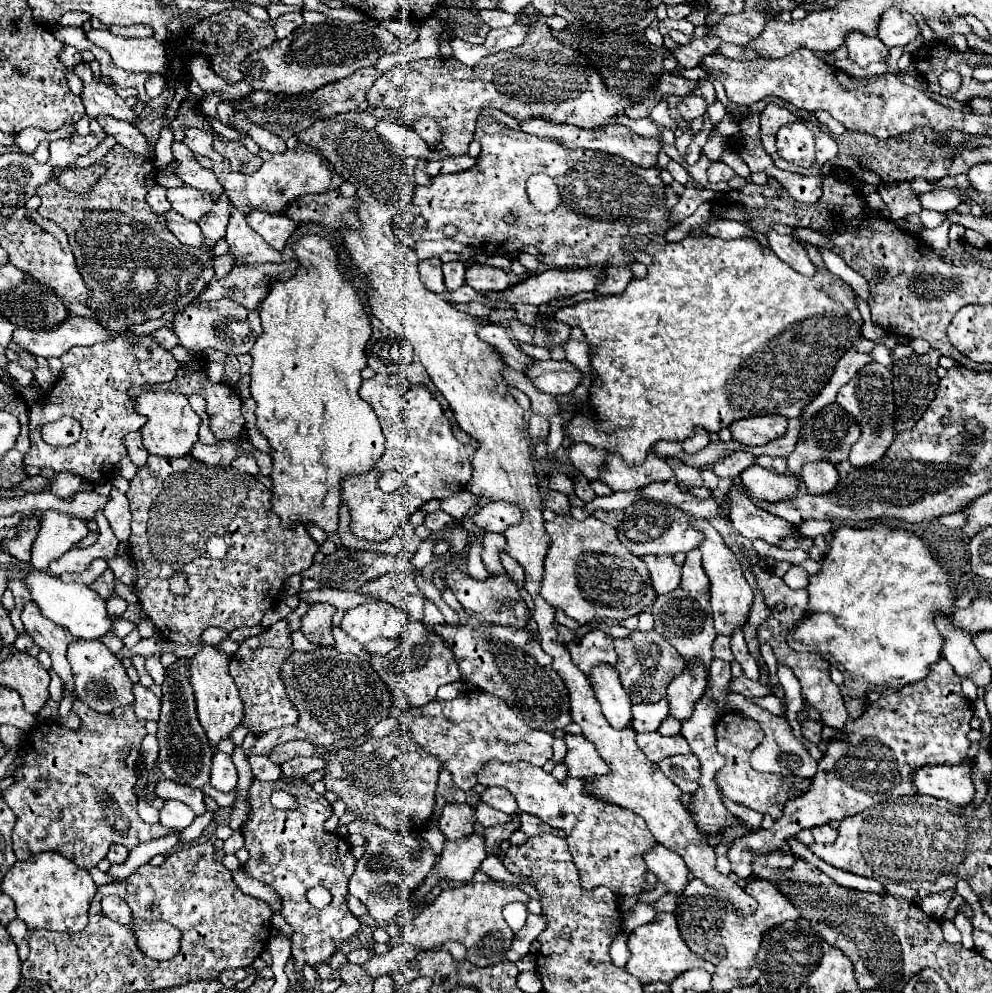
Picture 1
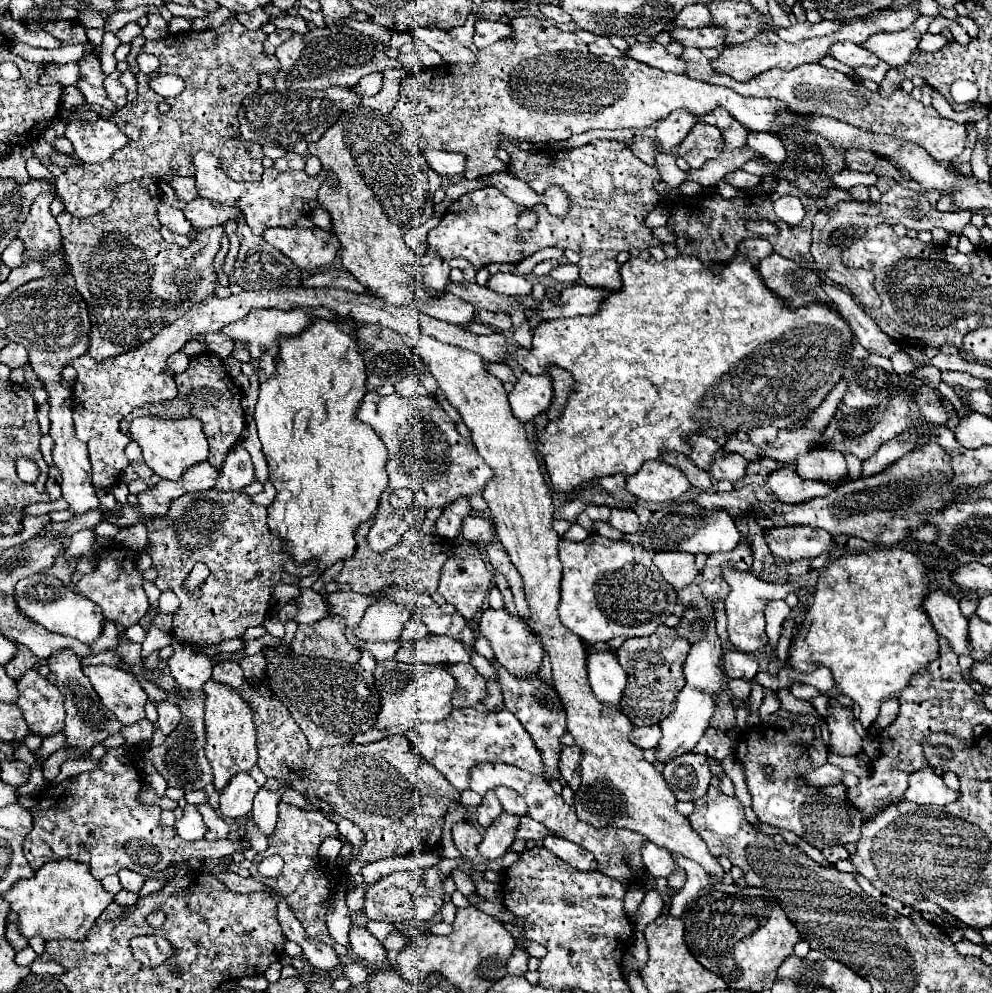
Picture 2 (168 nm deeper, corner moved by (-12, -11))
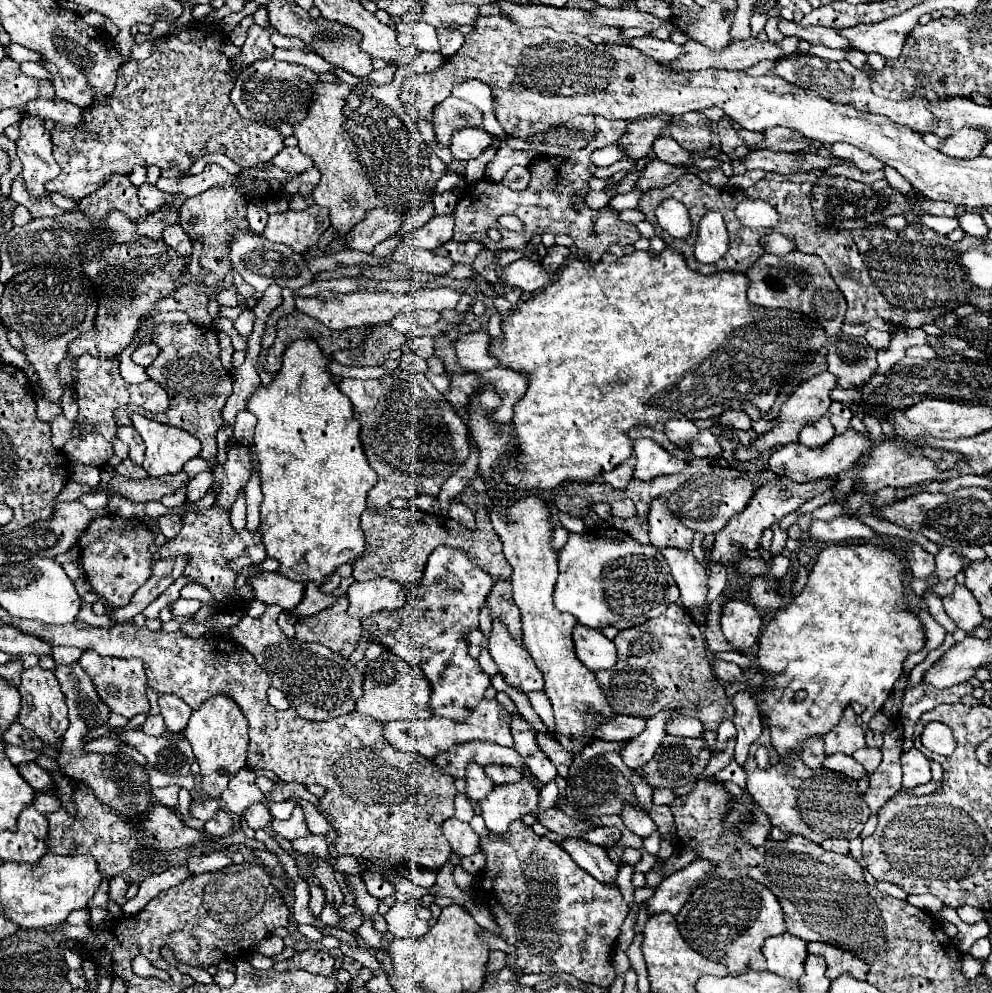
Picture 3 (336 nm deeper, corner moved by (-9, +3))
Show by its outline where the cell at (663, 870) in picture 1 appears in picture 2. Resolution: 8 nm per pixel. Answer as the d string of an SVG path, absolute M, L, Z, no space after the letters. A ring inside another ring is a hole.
M648 840L642 846L642 860L644 860L644 866L646 866L648 874L652 874L656 878L658 876L666 878L678 868L668 850L664 850L664 848L656 846L654 842L648 842Z

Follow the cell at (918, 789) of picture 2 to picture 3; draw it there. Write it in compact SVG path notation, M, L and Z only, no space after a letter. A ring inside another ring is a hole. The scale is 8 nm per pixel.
M911 748L909 752L901 754L901 766L903 766L903 788L915 788L931 780L929 760L917 748Z

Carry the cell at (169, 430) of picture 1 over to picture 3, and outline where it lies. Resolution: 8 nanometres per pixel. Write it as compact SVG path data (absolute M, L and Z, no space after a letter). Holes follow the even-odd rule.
M133 414L131 422L147 446L143 468L149 476L177 474L187 460L201 452L201 442L183 428L147 420L141 414Z

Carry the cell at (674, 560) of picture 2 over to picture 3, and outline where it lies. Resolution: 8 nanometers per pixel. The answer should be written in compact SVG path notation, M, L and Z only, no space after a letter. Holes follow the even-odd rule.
M655 498L651 502L651 512L649 512L647 522L649 522L651 546L655 546L657 550L665 550L665 548L679 548L683 552L691 550L693 530L685 528L665 508L665 498Z

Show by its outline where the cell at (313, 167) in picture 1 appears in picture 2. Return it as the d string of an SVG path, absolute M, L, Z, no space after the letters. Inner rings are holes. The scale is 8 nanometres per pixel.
M200 152L194 158L194 166L196 166L196 188L198 188L198 196L210 198L214 202L222 202L228 206L234 206L238 210L242 210L248 226L252 228L252 232L256 236L262 236L262 232L266 228L272 226L284 226L290 228L294 226L298 212L302 214L310 214L314 208L322 208L318 204L318 192L320 186L330 180L332 186L336 184L336 176L334 174L318 174L318 176L308 176L306 172L278 172L274 168L264 170L264 176L260 182L248 182L248 184L240 184L232 178L228 178L224 174L224 170L220 170L220 164L216 162L214 156L210 156L208 152Z

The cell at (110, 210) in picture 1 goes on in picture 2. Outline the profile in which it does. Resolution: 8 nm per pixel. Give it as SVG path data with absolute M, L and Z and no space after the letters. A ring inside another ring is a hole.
M142 178L116 186L110 208L96 216L76 218L64 212L56 218L60 224L62 248L68 254L70 274L76 280L76 290L88 304L92 328L86 354L96 362L104 362L140 346L162 330L162 326L184 316L196 302L214 294L214 256L220 250L224 228L216 226L210 228L208 234L200 232L188 248L180 248L160 236L156 202L160 202L158 180ZM148 268L162 268L162 282L156 282L156 276L152 282L152 270ZM120 270L132 270L132 282L128 282L130 290L120 290ZM148 284L162 286L150 290Z

